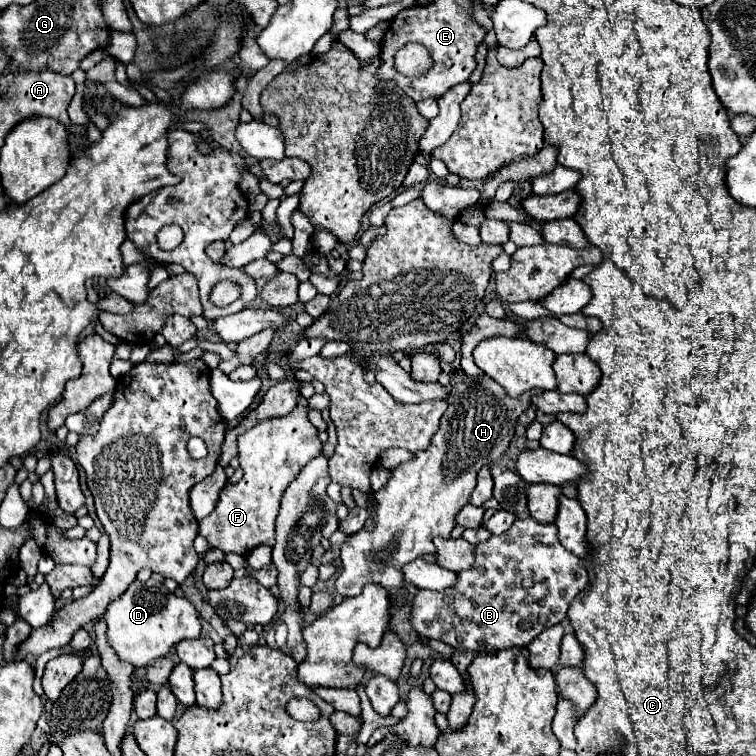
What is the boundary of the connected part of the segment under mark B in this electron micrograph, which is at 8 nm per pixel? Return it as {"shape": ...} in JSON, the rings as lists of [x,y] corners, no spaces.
{"shape":[[[517,518],[513,526],[487,542],[477,544],[471,570],[459,572],[459,582],[453,590],[433,592],[419,590],[411,602],[411,624],[425,638],[435,638],[451,644],[455,650],[501,650],[527,646],[537,634],[567,618],[569,602],[585,588],[587,572],[581,570],[581,560],[565,550],[557,538],[555,524],[541,524],[533,518]]]}

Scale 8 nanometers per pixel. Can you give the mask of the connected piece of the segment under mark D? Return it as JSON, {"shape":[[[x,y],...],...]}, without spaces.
{"shape":[[[135,580],[117,600],[113,600],[105,612],[109,644],[115,648],[123,662],[131,662],[135,668],[149,666],[155,660],[167,656],[167,652],[185,638],[197,638],[201,632],[201,620],[195,606],[187,598],[179,598],[157,584],[155,580]]]}

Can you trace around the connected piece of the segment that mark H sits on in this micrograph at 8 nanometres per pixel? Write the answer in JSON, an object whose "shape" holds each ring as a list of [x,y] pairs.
{"shape":[[[483,374],[477,380],[471,378],[469,384],[453,380],[447,404],[449,404],[449,408],[441,418],[439,432],[433,436],[433,448],[429,448],[427,452],[415,454],[413,460],[403,462],[399,468],[395,468],[391,472],[393,476],[387,482],[387,486],[373,494],[375,504],[377,504],[377,508],[373,510],[375,526],[367,526],[365,530],[353,534],[341,546],[341,568],[343,570],[335,582],[335,588],[341,596],[349,598],[349,596],[361,594],[361,588],[365,584],[381,584],[389,592],[391,602],[403,602],[407,598],[407,590],[405,590],[407,582],[403,576],[403,566],[425,554],[437,556],[437,550],[431,540],[435,536],[443,536],[443,538],[451,536],[457,512],[461,510],[461,506],[465,506],[469,502],[469,494],[473,490],[477,472],[485,464],[499,460],[501,454],[507,450],[511,438],[515,436],[517,418],[531,406],[531,396],[529,396],[529,392],[525,392],[525,394],[521,394],[521,398],[509,398],[505,394],[505,390],[501,390],[501,386],[497,386],[497,382],[493,382],[489,376]]]}

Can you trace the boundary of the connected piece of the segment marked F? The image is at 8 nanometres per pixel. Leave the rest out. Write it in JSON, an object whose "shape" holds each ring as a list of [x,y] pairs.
{"shape":[[[299,404],[291,414],[281,416],[281,418],[263,420],[257,426],[253,426],[251,430],[241,434],[241,438],[239,438],[239,456],[237,458],[239,458],[239,464],[241,464],[245,474],[243,474],[239,484],[227,486],[221,492],[221,500],[215,506],[215,510],[199,522],[199,534],[205,536],[213,548],[219,548],[223,552],[247,554],[249,550],[253,550],[261,544],[273,546],[273,542],[275,542],[275,518],[277,518],[279,502],[281,502],[281,496],[283,496],[285,488],[297,478],[297,474],[301,472],[301,468],[309,460],[317,458],[323,452],[323,444],[317,436],[319,430],[311,424],[307,414],[309,414],[309,408]]]}

